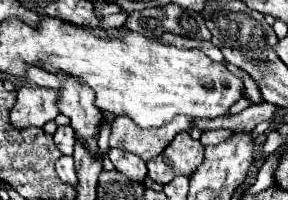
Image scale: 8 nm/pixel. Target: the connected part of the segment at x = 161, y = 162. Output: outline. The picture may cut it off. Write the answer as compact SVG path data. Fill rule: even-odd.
M186 131L176 135L172 143L148 163L148 175L156 183L170 183L176 175L192 175L204 159L204 147Z

